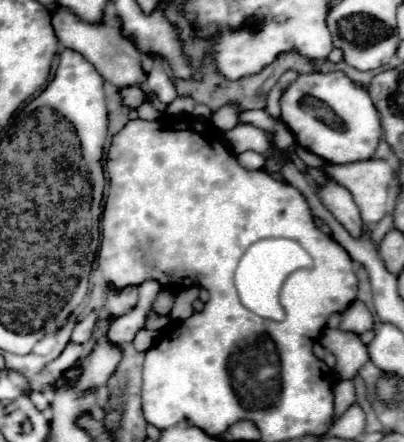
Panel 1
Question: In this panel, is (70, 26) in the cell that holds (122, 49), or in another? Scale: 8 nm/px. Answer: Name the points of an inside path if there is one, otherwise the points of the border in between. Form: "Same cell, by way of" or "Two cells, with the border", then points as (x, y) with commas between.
Same cell, by way of (96, 39)

